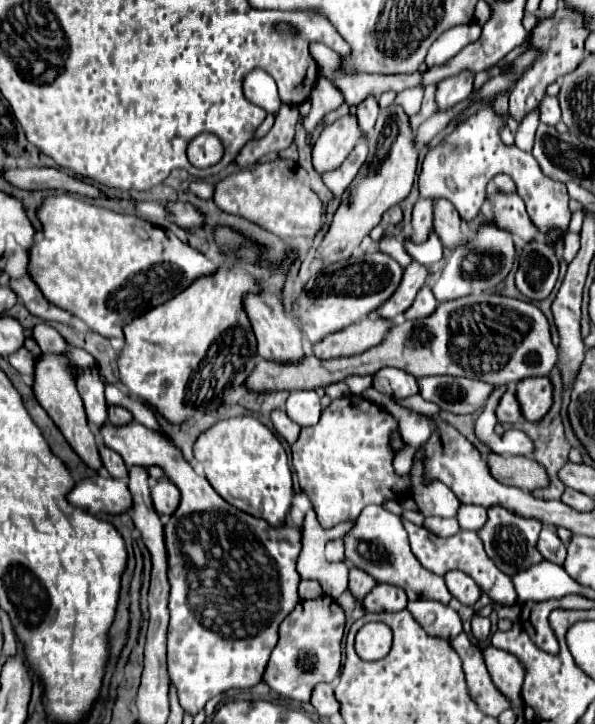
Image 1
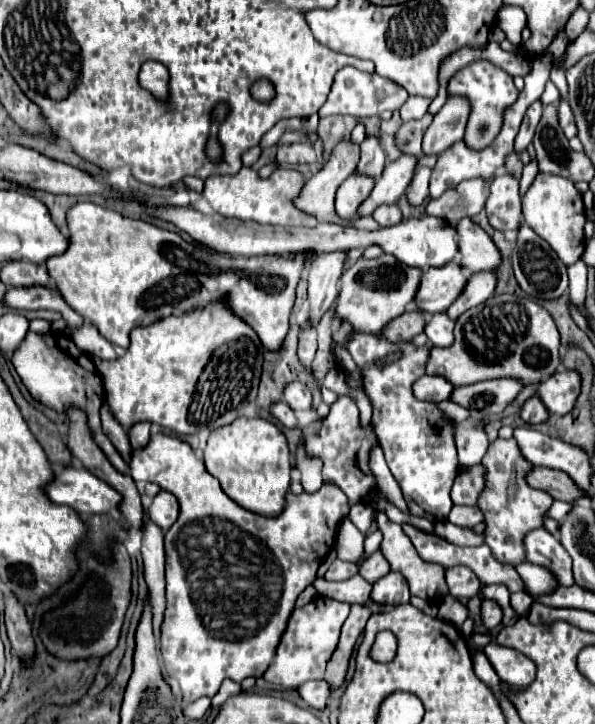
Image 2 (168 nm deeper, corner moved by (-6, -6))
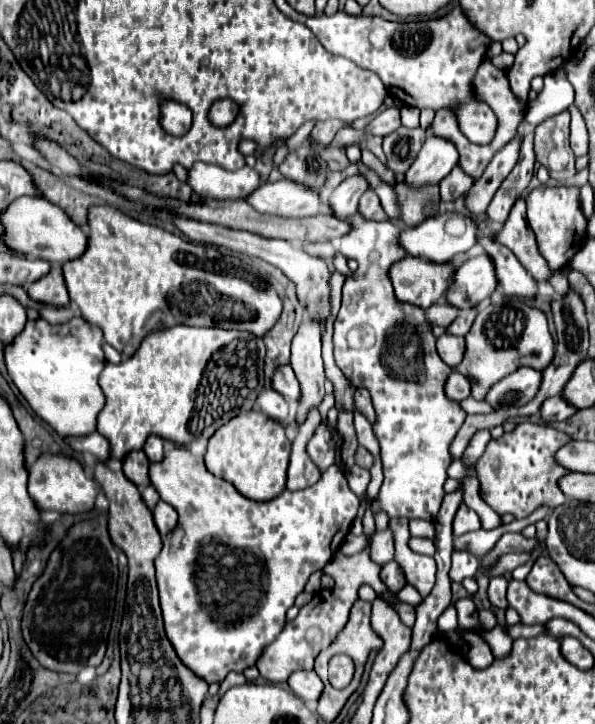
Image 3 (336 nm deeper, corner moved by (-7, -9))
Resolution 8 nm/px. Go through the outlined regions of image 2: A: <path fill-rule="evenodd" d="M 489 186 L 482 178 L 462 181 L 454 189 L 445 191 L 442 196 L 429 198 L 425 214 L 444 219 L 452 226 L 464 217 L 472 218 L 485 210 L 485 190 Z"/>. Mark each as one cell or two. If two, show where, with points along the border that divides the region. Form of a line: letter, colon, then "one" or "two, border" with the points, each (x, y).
A: one

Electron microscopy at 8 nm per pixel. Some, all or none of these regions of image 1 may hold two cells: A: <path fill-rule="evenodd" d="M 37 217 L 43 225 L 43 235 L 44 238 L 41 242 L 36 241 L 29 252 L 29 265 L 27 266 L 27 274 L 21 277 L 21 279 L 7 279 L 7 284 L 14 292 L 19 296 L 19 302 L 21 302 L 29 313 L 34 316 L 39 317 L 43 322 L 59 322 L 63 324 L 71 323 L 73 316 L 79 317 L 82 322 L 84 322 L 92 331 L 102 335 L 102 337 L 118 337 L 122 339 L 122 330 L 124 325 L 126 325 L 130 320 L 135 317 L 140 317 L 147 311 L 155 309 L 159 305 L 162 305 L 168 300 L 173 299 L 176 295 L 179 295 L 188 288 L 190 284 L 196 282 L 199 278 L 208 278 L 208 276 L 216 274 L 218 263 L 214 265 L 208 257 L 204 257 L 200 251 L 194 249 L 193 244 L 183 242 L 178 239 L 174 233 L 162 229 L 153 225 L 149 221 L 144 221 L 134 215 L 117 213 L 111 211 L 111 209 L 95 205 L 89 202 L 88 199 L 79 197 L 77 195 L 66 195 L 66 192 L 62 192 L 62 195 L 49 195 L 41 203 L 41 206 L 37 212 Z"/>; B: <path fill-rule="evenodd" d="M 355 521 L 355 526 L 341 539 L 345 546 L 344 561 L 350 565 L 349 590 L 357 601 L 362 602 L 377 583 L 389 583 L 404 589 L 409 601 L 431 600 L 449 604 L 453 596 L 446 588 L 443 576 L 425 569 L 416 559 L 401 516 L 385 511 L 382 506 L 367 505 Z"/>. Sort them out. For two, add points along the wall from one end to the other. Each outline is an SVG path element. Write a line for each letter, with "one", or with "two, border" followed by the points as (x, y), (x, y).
A: two, border (27, 274), (31, 276), (35, 284), (51, 302), (67, 310), (72, 316)
B: two, border (350, 566), (353, 565), (365, 570), (377, 582)

